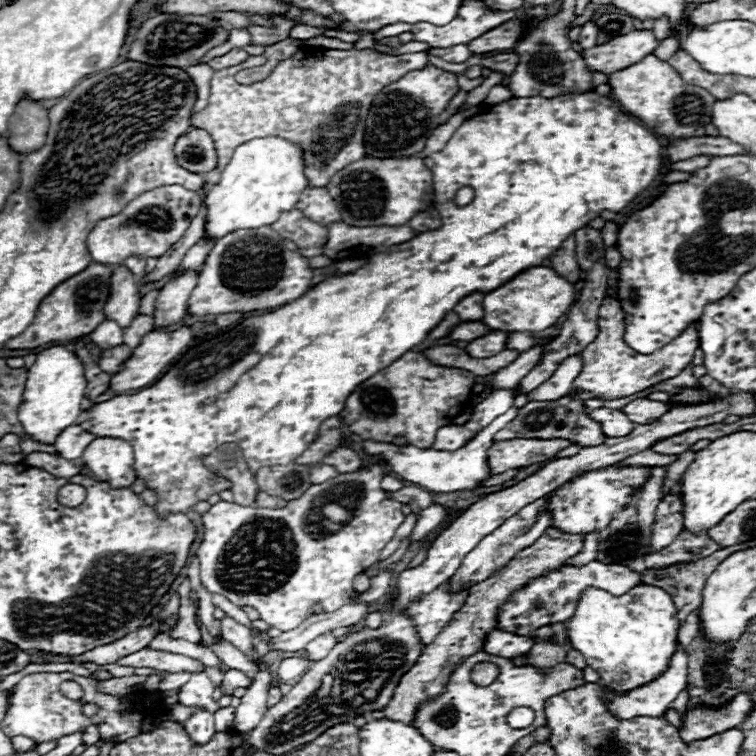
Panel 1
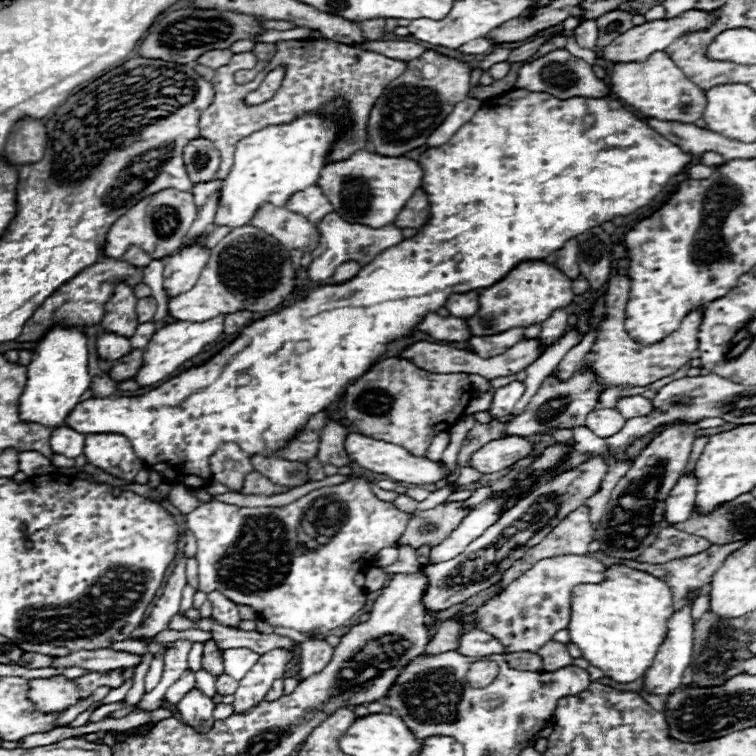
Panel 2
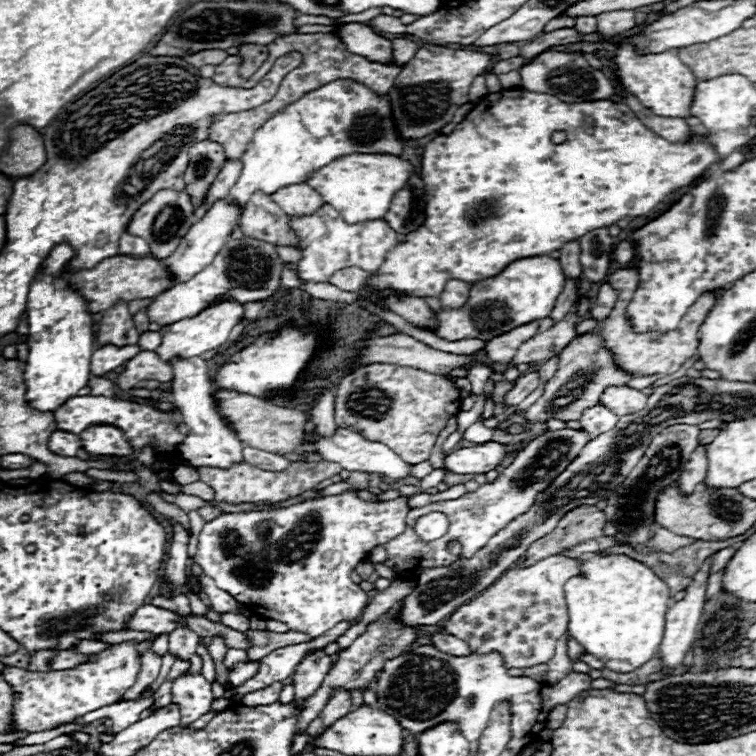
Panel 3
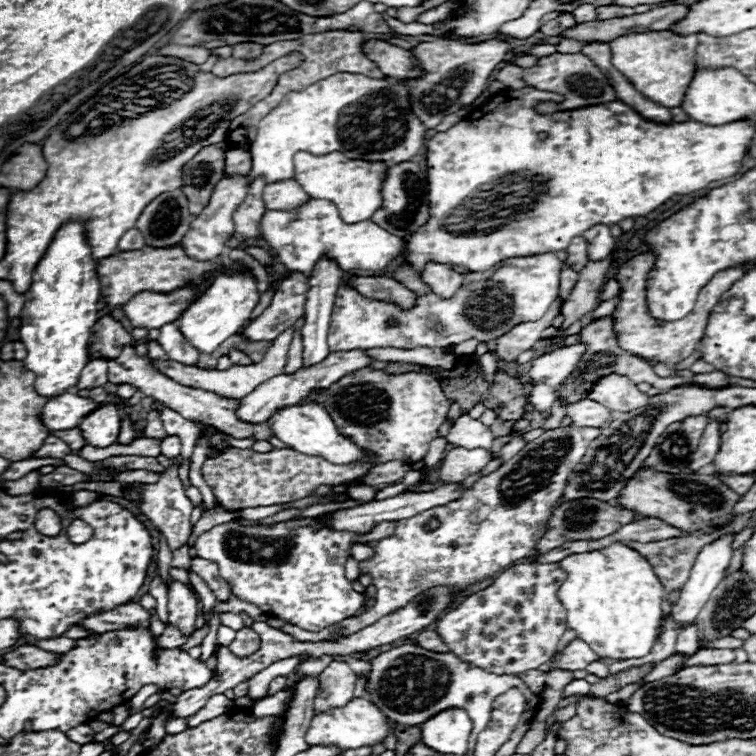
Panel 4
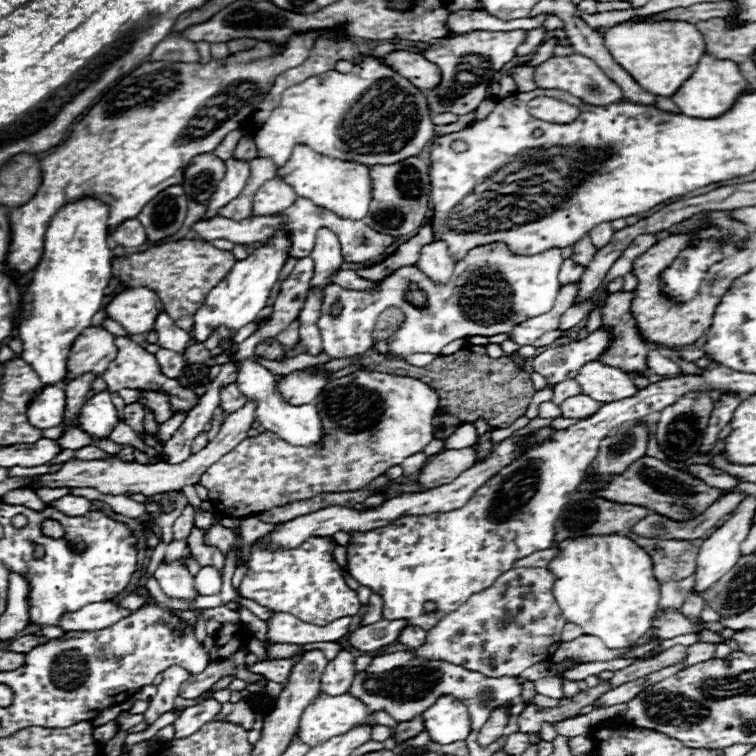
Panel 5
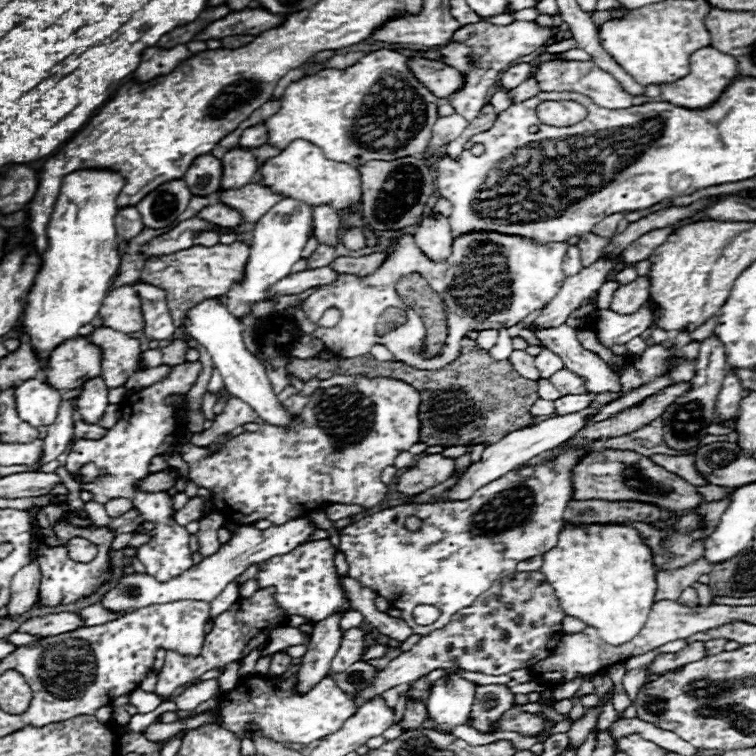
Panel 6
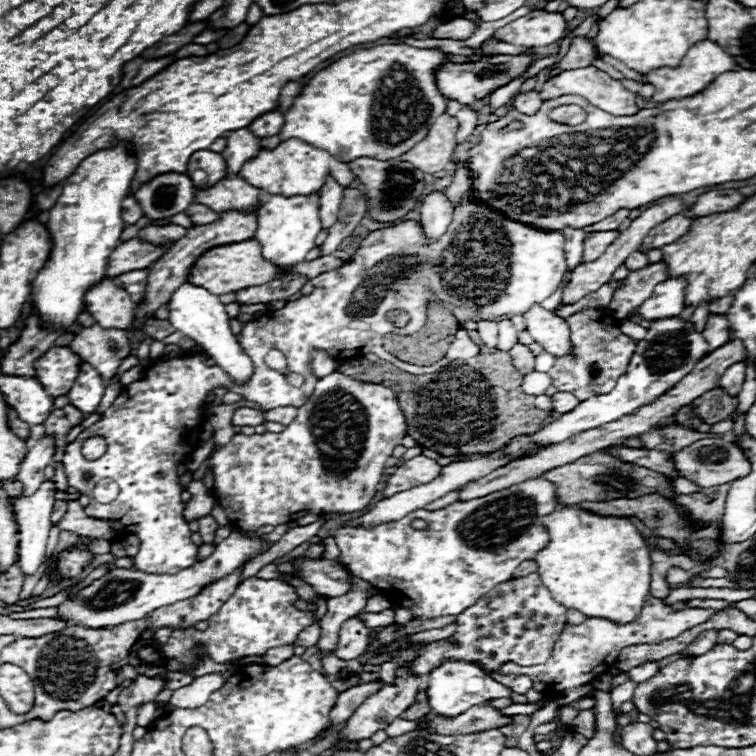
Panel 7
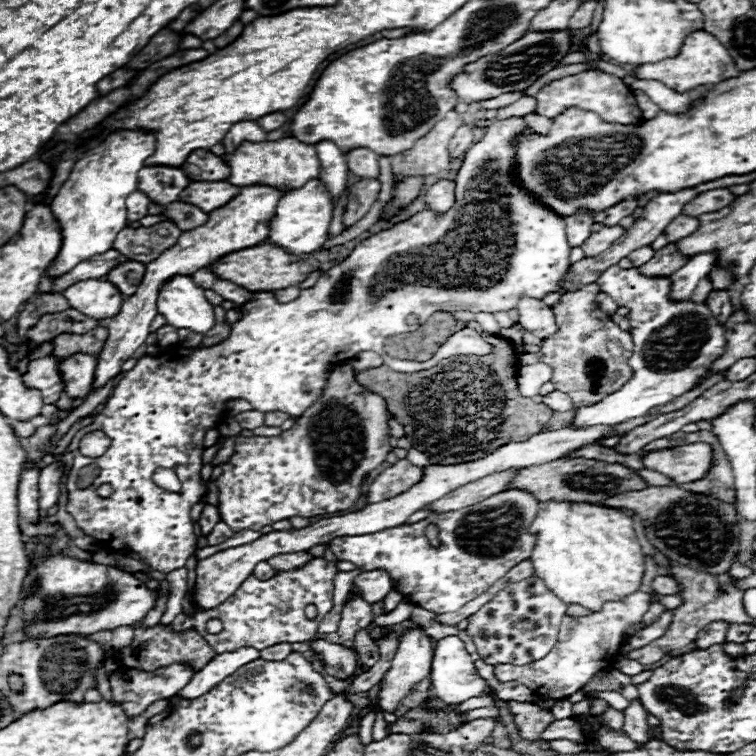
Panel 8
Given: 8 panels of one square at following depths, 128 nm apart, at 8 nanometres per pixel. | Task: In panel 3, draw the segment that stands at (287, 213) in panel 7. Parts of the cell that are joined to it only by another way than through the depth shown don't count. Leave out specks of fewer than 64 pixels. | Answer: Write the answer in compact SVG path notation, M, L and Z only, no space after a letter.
M218 300L212 306L198 312L198 316L184 318L184 320L178 320L178 322L170 324L166 328L166 332L162 334L162 344L156 350L156 354L162 360L170 362L172 356L192 358L192 356L200 356L200 354L204 354L208 350L214 350L214 348L218 348L218 346L222 346L226 342L228 334L242 320L242 316L244 316L244 304L238 304L236 300Z

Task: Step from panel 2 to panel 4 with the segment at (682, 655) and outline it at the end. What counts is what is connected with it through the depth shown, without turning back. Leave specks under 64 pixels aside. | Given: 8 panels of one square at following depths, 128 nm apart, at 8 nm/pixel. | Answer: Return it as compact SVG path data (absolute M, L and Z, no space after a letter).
M724 534L722 538L706 544L698 554L698 560L690 572L690 580L684 584L678 602L672 608L672 616L678 624L686 624L698 618L698 612L710 598L712 590L724 578L724 572L732 558L732 542L736 534Z

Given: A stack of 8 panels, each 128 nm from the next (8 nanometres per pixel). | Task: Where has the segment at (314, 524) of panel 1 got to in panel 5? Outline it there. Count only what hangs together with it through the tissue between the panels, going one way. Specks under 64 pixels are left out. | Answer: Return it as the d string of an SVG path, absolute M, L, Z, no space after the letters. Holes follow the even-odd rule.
M214 526L206 534L206 542L212 544L212 546L216 546L216 548L220 548L226 554L226 550L236 542L236 538L234 538L234 534L232 534L230 528L226 528L226 526ZM332 536L312 538L294 550L268 552L252 546L250 572L240 584L240 596L258 602L274 612L288 612L304 622L326 626L336 618L354 616L360 612L360 600L352 588L346 586L342 572L332 556L336 542Z

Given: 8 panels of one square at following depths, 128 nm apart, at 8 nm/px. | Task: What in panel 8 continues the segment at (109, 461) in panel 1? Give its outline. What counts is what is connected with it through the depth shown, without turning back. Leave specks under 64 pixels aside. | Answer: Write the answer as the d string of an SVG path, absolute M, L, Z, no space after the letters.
M74 354L62 358L58 364L58 372L64 382L64 392L70 398L84 396L92 386L94 368L96 368L96 356L90 354Z

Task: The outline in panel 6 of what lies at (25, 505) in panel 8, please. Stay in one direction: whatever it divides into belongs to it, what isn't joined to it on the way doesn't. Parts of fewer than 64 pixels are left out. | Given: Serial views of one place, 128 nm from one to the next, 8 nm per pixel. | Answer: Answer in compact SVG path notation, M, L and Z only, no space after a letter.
M68 400L62 402L54 424L48 426L48 434L44 438L44 448L42 448L42 460L38 460L36 466L56 460L62 452L68 450L72 440L74 440L74 408L72 400Z

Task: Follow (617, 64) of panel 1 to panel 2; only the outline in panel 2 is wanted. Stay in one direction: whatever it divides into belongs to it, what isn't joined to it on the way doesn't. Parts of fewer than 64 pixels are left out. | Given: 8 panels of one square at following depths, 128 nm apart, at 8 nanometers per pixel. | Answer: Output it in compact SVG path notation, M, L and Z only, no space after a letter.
M686 10L680 16L670 18L670 20L652 20L642 26L634 26L634 28L630 28L630 32L624 32L622 36L618 36L618 40L614 40L614 44L608 44L604 48L604 58L608 62L642 62L654 52L664 52L674 40L682 38L684 34L710 28L712 22L714 22L714 14L708 10Z

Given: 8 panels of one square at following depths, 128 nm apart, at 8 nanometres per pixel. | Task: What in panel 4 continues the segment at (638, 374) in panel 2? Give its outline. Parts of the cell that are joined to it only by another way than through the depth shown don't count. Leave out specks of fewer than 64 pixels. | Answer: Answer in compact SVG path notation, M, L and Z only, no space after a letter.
M644 252L644 254L638 254L638 256L630 258L616 274L616 280L620 282L620 286L624 290L620 302L614 310L618 342L630 354L642 356L642 358L652 360L652 362L676 364L676 362L688 358L698 348L698 342L702 340L702 334L706 330L706 322L710 318L710 312L712 312L714 304L736 280L740 280L746 274L748 268L738 266L738 268L728 268L726 272L718 272L714 276L714 280L710 280L710 284L706 284L706 288L702 288L702 292L698 294L698 300L696 300L694 310L690 312L690 316L684 316L682 320L674 320L674 322L664 322L664 320L652 318L648 308L646 308L646 278L648 278L650 270L654 268L654 262L656 262L654 252Z

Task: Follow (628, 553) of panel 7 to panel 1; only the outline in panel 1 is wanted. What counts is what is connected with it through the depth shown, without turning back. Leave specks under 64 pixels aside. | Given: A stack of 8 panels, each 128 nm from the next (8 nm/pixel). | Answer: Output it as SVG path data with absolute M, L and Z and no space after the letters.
M650 584L634 586L624 596L610 596L600 588L586 588L580 596L578 608L574 616L566 622L568 638L574 650L578 650L586 664L600 672L600 684L608 686L610 690L628 692L634 690L650 680L654 680L660 672L666 670L670 656L676 650L676 636L678 636L680 620L676 618L676 606L672 598L662 590Z

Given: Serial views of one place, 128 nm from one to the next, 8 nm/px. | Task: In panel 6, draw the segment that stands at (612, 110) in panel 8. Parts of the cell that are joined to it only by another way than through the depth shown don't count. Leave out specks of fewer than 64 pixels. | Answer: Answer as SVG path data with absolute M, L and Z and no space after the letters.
M552 60L546 64L540 64L536 76L540 84L540 90L544 92L578 92L584 96L590 96L594 104L610 110L618 108L630 108L632 106L632 96L622 90L622 86L610 76L608 72L602 72L594 62L566 62L566 60Z

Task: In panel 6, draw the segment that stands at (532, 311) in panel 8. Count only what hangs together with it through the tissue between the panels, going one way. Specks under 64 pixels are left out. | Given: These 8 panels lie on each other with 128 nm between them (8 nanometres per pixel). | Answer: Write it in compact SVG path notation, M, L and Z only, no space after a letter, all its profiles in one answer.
M562 324L558 328L536 328L532 326L534 336L542 342L542 348L552 350L562 356L562 362L568 370L582 376L588 392L600 394L606 390L620 390L620 376L614 374L606 362L602 362L594 352L584 350L576 338L576 328Z

